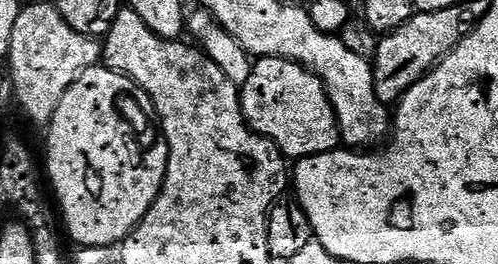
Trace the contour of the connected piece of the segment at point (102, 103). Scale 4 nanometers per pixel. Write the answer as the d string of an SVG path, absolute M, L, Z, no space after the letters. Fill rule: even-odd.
M104 64L92 66L83 72L83 76L79 76L79 80L75 80L75 84L71 84L71 88L67 88L63 100L59 100L59 108L55 108L55 116L48 124L47 133L49 143L45 146L43 166L47 171L48 185L51 190L53 185L57 193L57 202L61 205L59 214L67 234L69 229L78 247L116 247L124 243L155 204L161 185L165 183L169 159L169 145L161 132L157 109L147 92L143 92L143 88L139 88L139 84L135 84L126 74L110 70Z

